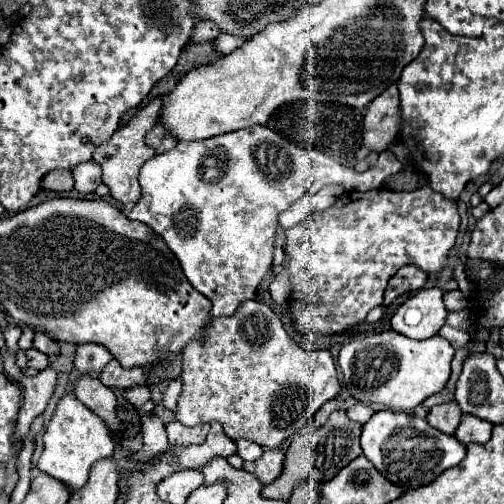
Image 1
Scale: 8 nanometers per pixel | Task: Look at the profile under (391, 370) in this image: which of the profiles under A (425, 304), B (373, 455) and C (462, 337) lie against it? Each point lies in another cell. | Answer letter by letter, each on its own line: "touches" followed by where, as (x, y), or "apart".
A: touches (412, 338)
B: touches (393, 410)
C: touches (447, 340)

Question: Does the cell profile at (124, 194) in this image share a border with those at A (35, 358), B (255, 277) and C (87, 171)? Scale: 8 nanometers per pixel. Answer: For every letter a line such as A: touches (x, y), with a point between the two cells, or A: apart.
A: apart
B: touches (138, 178)
C: touches (100, 168)

